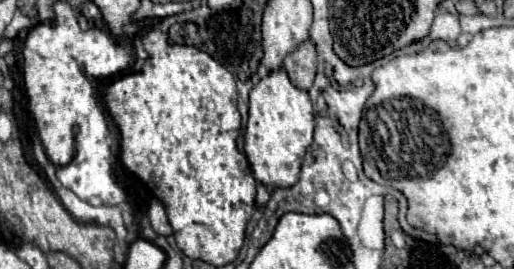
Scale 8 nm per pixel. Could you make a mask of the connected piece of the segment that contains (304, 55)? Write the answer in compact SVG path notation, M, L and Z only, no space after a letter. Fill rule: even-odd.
M304 41L294 53L284 59L284 71L298 89L310 89L316 75L316 49L312 41Z

